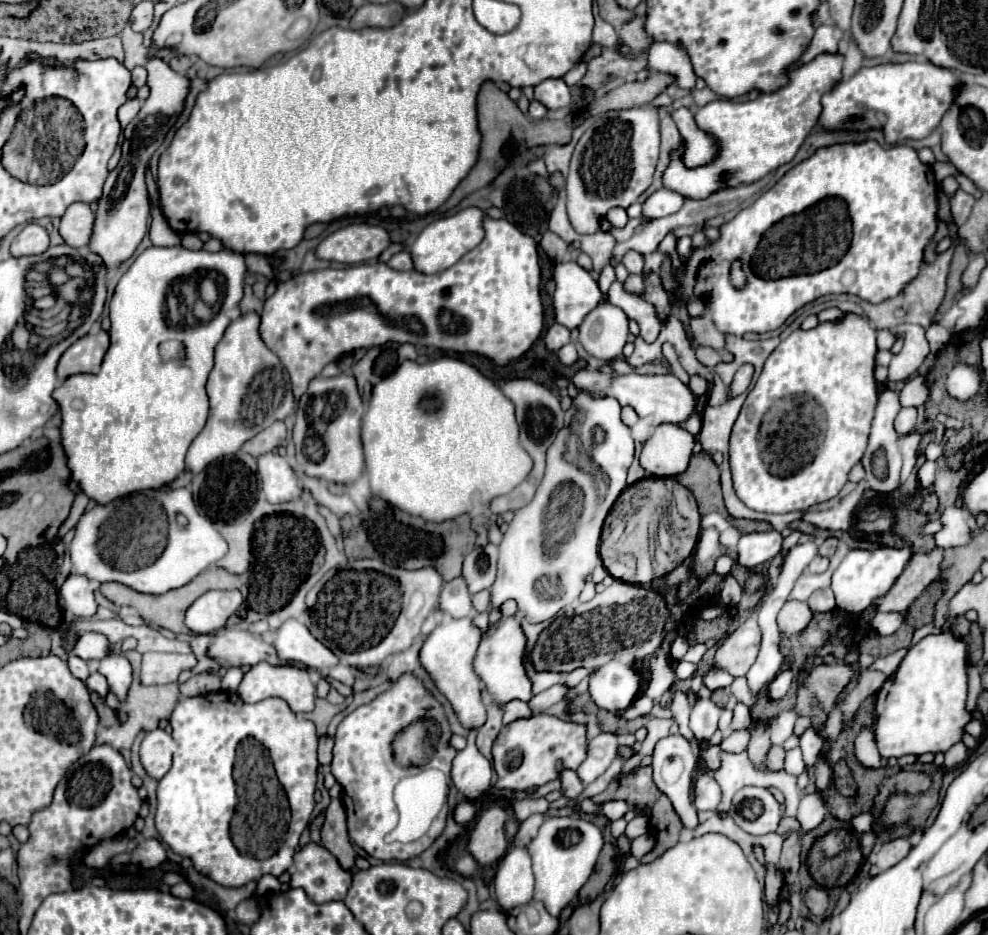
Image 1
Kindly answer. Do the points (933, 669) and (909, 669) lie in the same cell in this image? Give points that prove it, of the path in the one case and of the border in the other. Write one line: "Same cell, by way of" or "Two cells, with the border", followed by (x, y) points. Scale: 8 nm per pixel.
Same cell, by way of (921, 665)

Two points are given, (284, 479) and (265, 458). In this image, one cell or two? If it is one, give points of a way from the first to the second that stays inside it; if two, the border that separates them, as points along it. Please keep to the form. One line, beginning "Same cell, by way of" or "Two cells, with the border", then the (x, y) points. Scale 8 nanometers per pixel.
Same cell, by way of (273, 469)

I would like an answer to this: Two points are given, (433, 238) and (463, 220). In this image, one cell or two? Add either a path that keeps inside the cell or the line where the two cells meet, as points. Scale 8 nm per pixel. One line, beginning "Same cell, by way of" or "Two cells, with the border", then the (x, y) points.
Same cell, by way of (433, 234)

